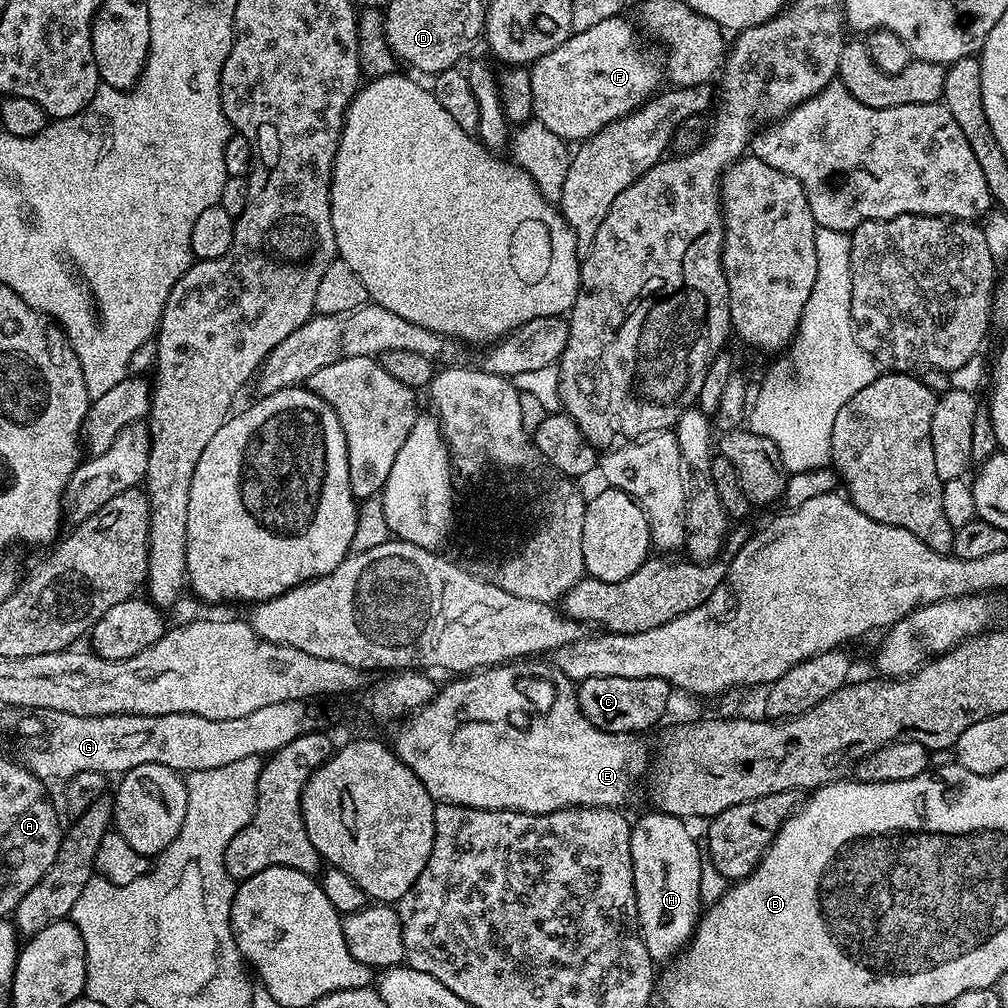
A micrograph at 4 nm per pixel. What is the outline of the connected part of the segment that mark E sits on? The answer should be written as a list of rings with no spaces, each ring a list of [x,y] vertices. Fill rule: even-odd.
[[[517,658],[511,662],[505,662],[503,664],[498,664],[490,668],[481,668],[477,671],[470,672],[467,674],[457,675],[455,678],[449,679],[452,680],[448,685],[441,687],[437,691],[436,695],[433,696],[432,701],[428,704],[425,704],[423,708],[419,709],[407,721],[408,725],[401,730],[400,733],[396,736],[396,744],[394,743],[394,751],[396,757],[402,761],[406,766],[410,766],[410,770],[414,770],[414,774],[422,782],[422,786],[426,786],[426,790],[432,795],[433,800],[437,802],[443,802],[445,804],[461,804],[467,808],[485,808],[486,810],[510,810],[511,812],[529,812],[535,816],[541,816],[547,812],[557,812],[563,808],[615,808],[619,809],[620,804],[624,804],[628,800],[628,795],[632,792],[632,779],[635,776],[638,776],[642,772],[642,768],[650,762],[650,748],[647,748],[643,744],[641,737],[639,735],[630,733],[630,732],[607,732],[602,730],[598,726],[594,726],[594,722],[590,722],[584,717],[580,712],[580,707],[578,706],[578,698],[576,697],[576,684],[570,678],[566,678],[566,674],[562,674],[551,662],[545,662],[544,664],[540,658]]]

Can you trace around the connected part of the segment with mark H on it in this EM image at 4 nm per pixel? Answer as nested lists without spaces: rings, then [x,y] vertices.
[[[651,810],[640,821],[632,824],[630,854],[634,870],[634,890],[636,891],[636,922],[640,925],[640,937],[653,961],[668,962],[691,941],[692,931],[702,915],[699,883],[702,871],[702,848],[696,845],[694,837],[679,816],[667,816],[665,812]]]

